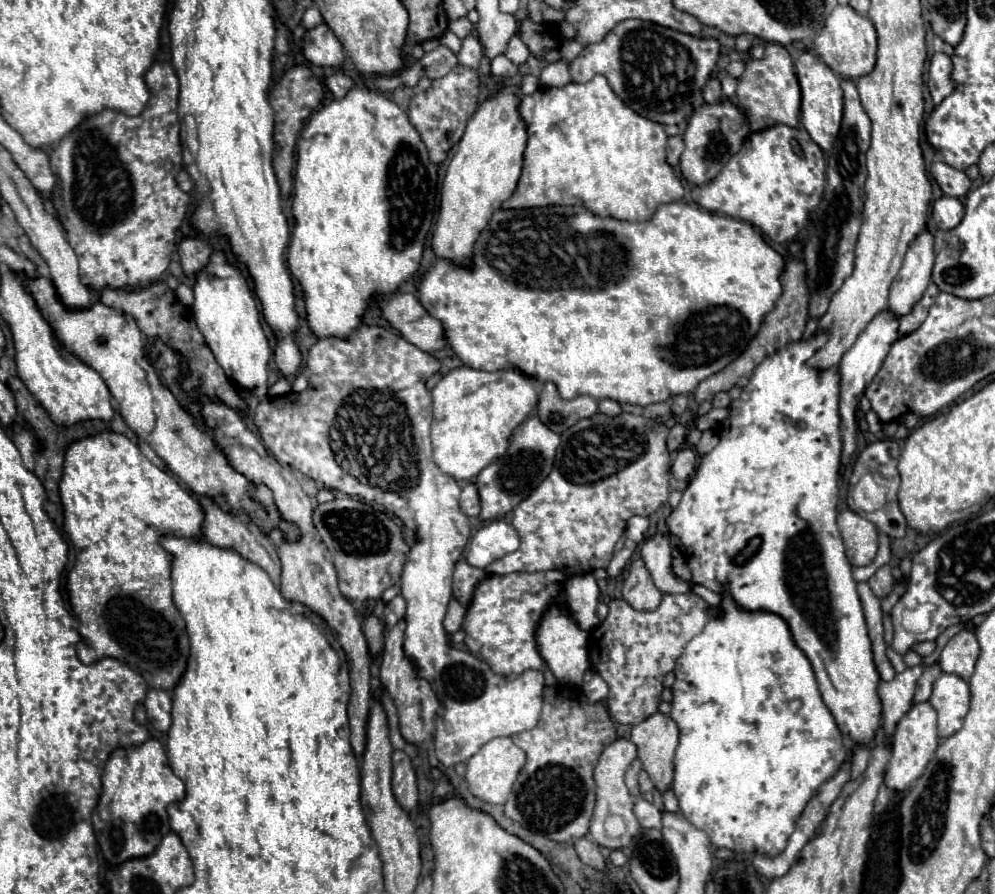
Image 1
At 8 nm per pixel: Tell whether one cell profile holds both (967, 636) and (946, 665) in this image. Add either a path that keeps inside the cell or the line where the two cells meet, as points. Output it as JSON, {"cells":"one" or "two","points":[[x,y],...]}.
{"cells":"one","points":[[959,643]]}

